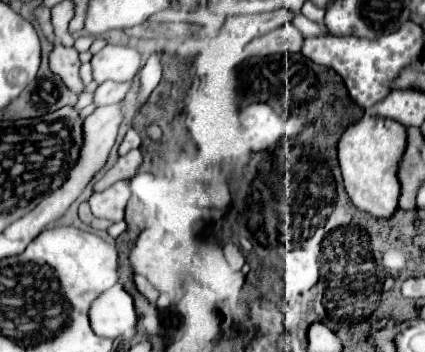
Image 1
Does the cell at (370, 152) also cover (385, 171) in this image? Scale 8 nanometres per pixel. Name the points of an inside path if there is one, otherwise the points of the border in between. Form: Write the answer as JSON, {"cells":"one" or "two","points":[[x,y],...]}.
{"cells":"one","points":[[374,163]]}

